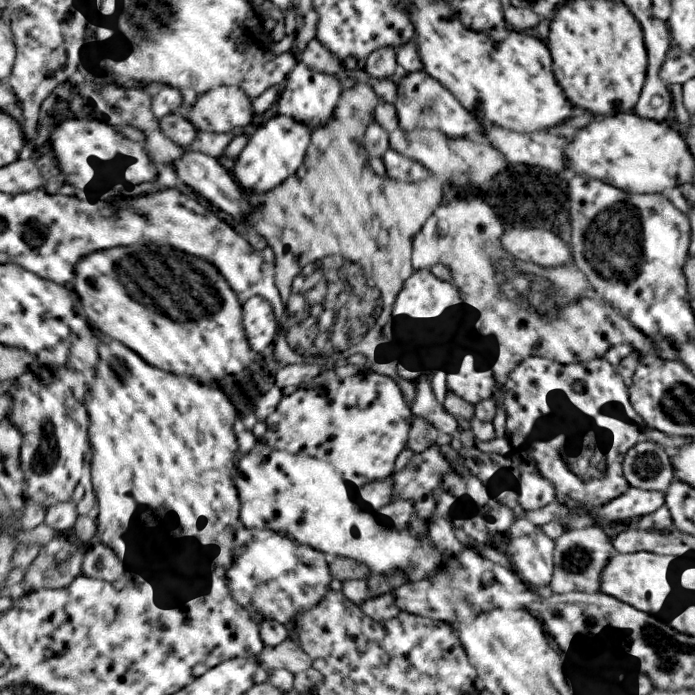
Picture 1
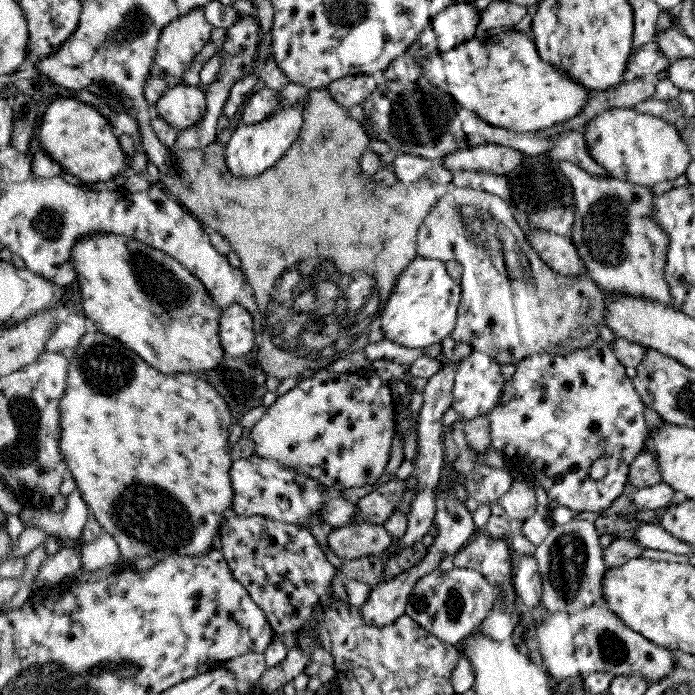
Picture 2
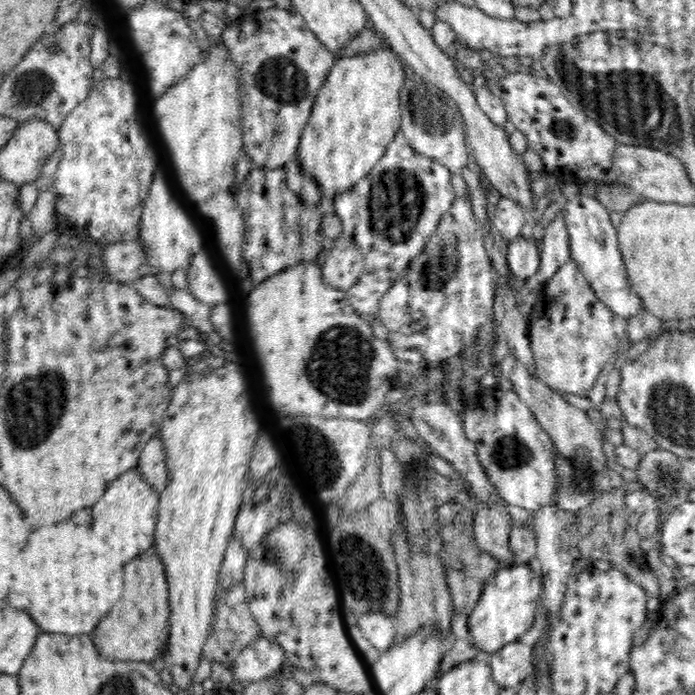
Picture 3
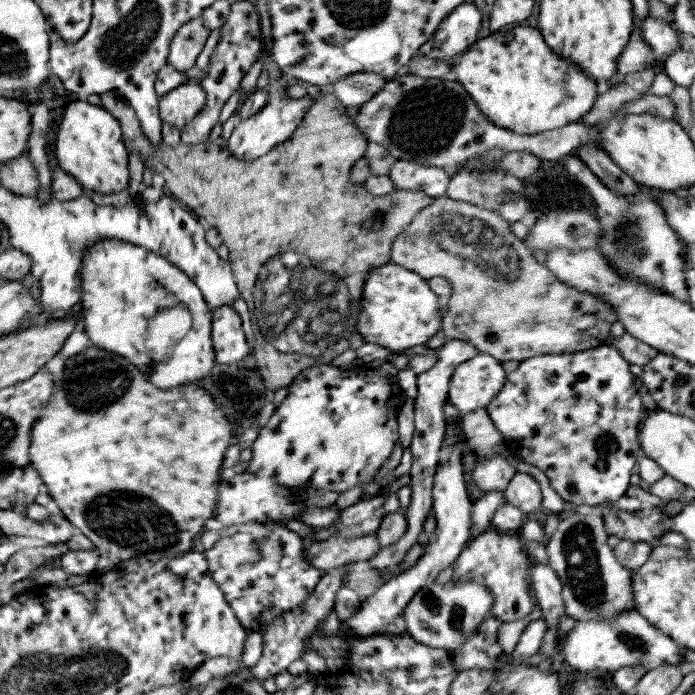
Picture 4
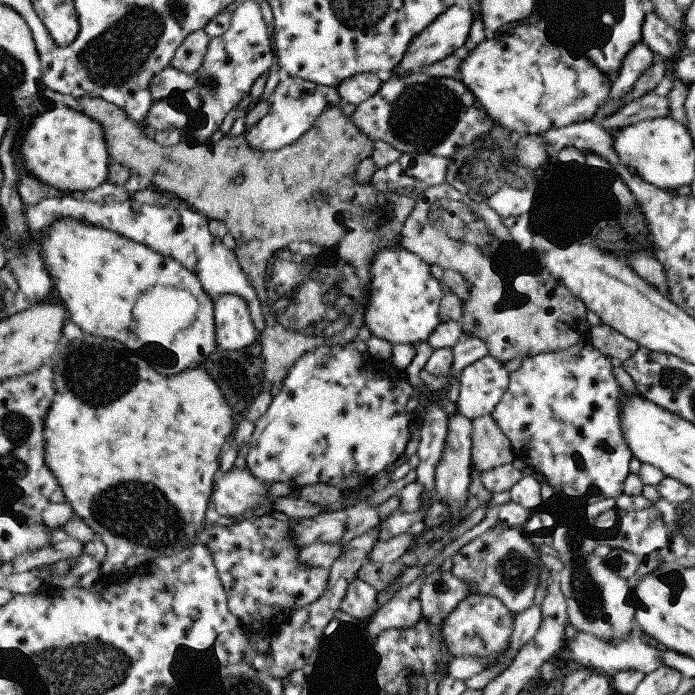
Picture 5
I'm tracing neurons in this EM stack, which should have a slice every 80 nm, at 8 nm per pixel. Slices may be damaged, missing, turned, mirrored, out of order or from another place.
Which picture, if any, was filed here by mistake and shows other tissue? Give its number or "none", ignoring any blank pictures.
3

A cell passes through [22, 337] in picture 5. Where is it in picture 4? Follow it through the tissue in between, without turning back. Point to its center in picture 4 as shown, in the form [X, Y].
[12, 359]

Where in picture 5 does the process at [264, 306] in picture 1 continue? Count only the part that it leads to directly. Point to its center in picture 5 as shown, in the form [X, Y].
[236, 330]

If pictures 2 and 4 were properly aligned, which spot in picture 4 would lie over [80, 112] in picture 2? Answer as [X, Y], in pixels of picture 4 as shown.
[97, 118]

